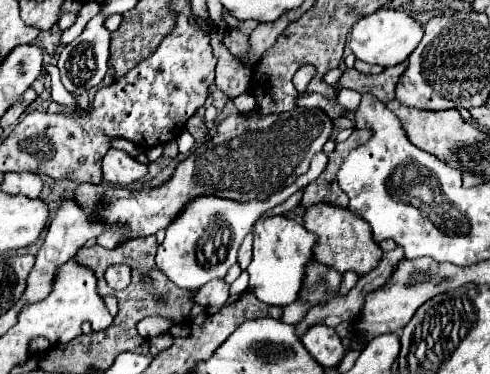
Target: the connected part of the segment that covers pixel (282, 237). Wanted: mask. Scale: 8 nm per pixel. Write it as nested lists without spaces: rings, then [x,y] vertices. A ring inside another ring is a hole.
[[[275,216],[255,222],[255,242],[253,242],[253,260],[247,268],[249,288],[247,292],[255,294],[261,302],[269,306],[287,306],[299,298],[305,280],[305,268],[313,258],[313,248],[317,244],[315,234],[305,230],[289,216]]]

